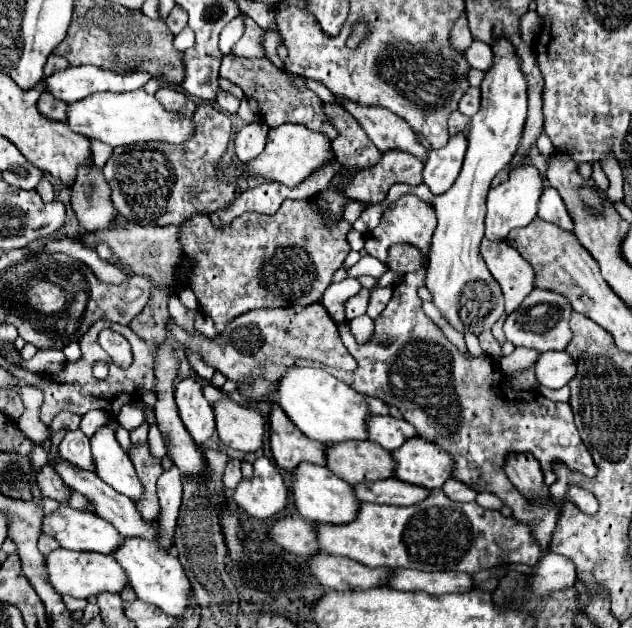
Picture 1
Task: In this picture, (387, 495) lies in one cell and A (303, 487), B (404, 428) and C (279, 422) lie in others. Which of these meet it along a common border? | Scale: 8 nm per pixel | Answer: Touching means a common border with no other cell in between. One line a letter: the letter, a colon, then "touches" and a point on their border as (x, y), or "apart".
A: touches (354, 494)
B: apart
C: apart

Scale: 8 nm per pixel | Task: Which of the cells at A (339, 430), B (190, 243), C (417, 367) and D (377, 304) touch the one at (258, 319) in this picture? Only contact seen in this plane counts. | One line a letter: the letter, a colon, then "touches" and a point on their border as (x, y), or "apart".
A: touches (281, 375)
B: touches (267, 307)
C: touches (348, 351)
D: apart

